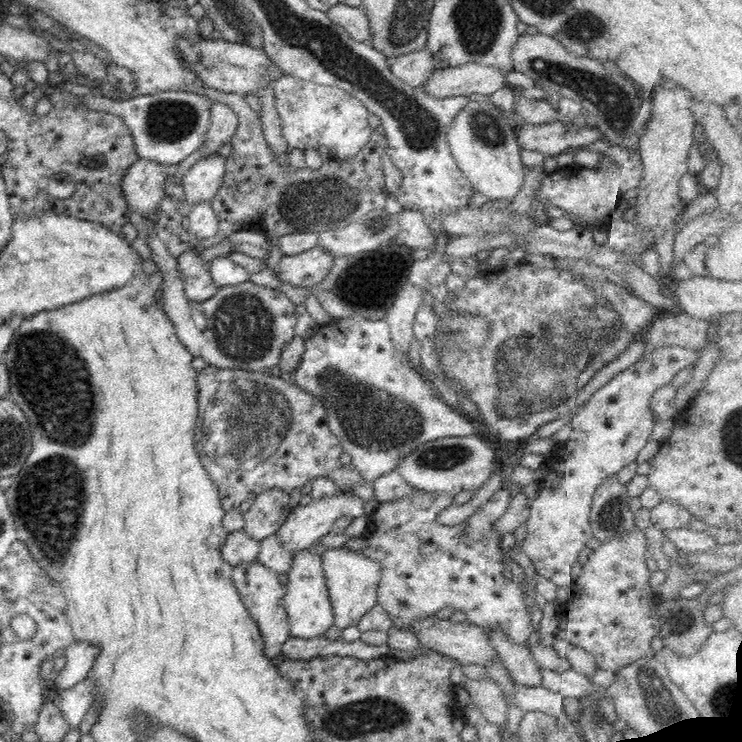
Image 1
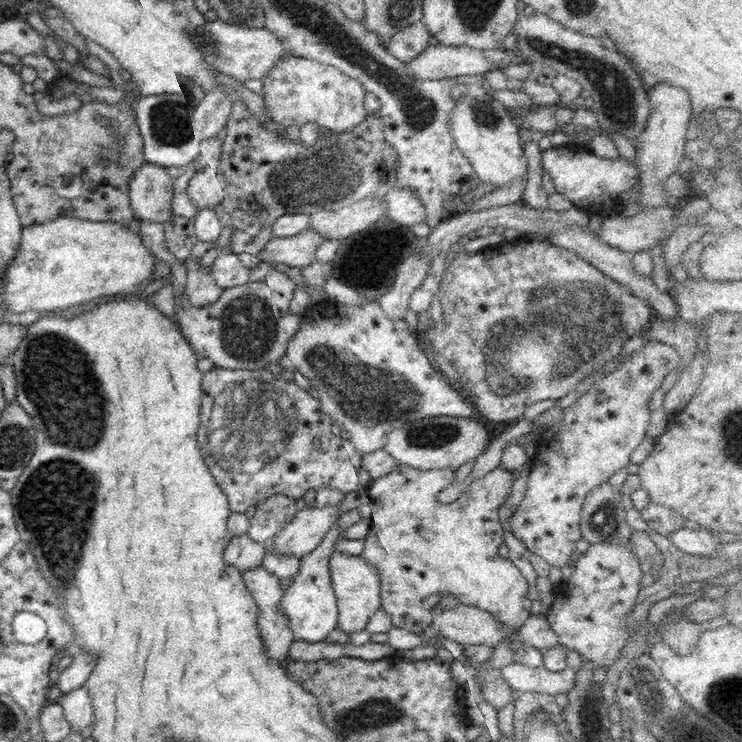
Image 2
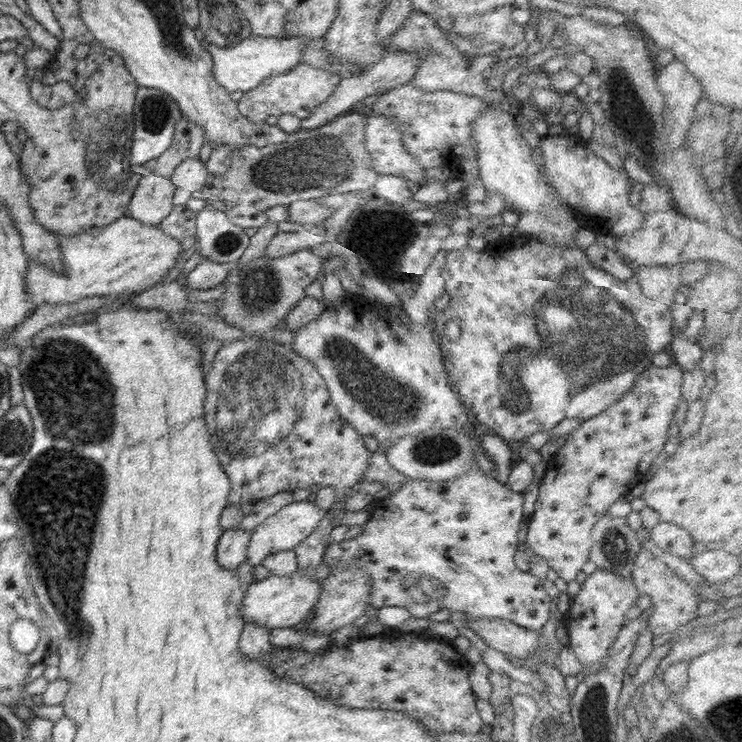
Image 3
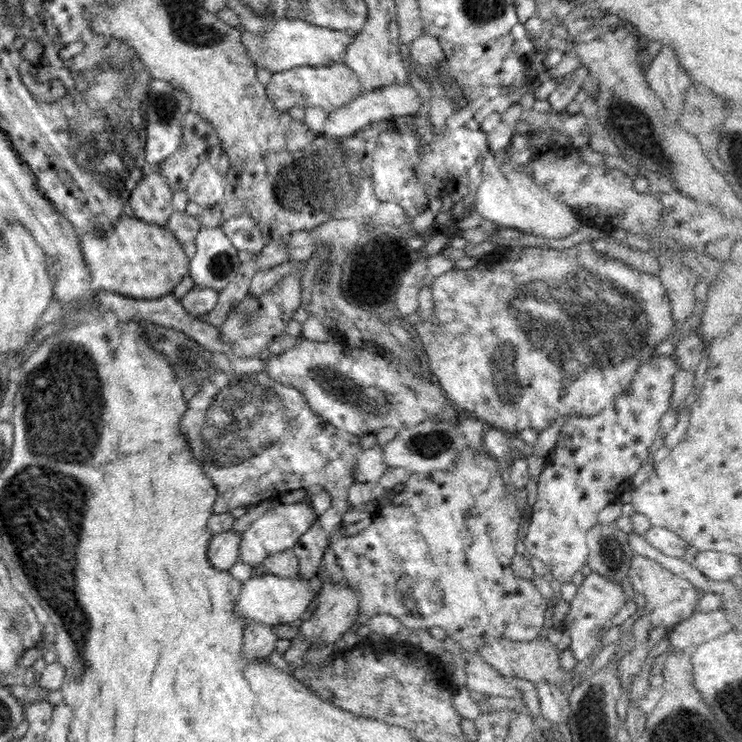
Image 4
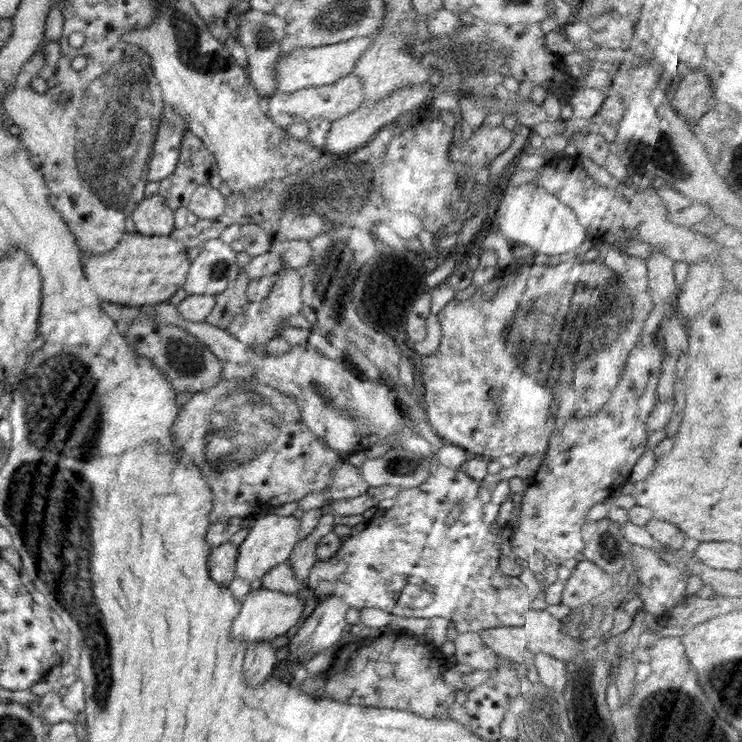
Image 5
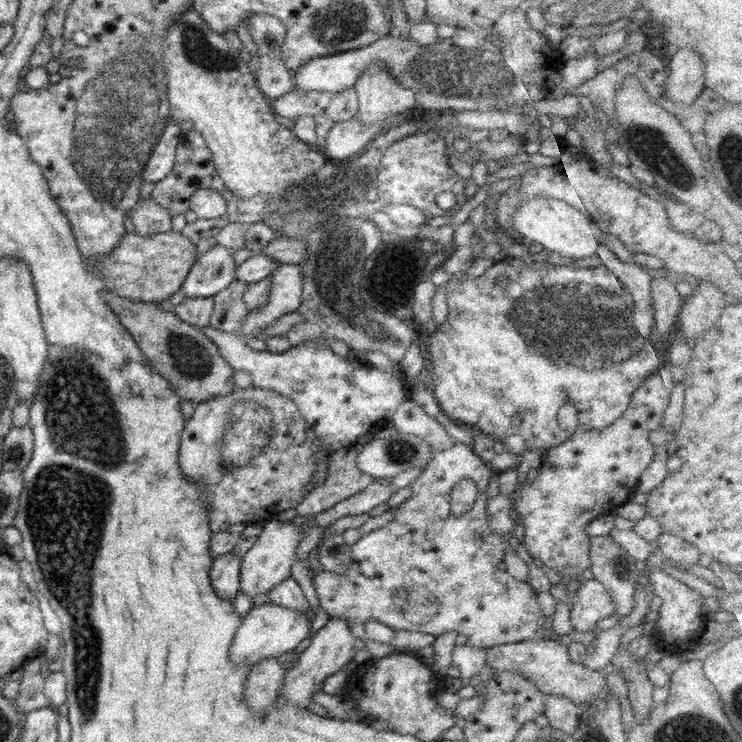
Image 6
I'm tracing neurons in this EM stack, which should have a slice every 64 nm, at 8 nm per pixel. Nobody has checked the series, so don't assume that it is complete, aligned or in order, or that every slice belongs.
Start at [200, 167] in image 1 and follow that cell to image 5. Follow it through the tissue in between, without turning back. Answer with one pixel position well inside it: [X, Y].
[206, 202]

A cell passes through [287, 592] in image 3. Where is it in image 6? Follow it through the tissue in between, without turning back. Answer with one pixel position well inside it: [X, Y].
[268, 631]

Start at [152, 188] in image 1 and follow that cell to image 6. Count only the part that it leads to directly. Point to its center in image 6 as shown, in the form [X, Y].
[150, 218]

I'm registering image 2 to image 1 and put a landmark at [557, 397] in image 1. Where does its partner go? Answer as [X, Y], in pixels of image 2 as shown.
[553, 376]

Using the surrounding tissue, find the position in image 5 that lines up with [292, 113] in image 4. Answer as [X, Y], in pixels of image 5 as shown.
[294, 135]

